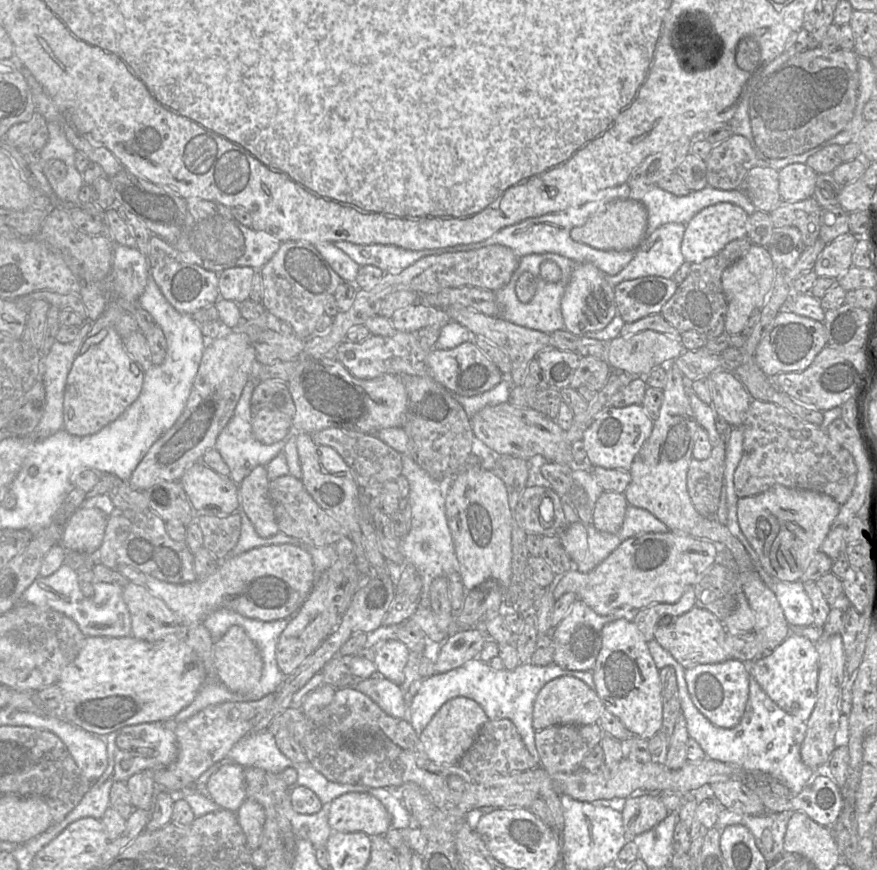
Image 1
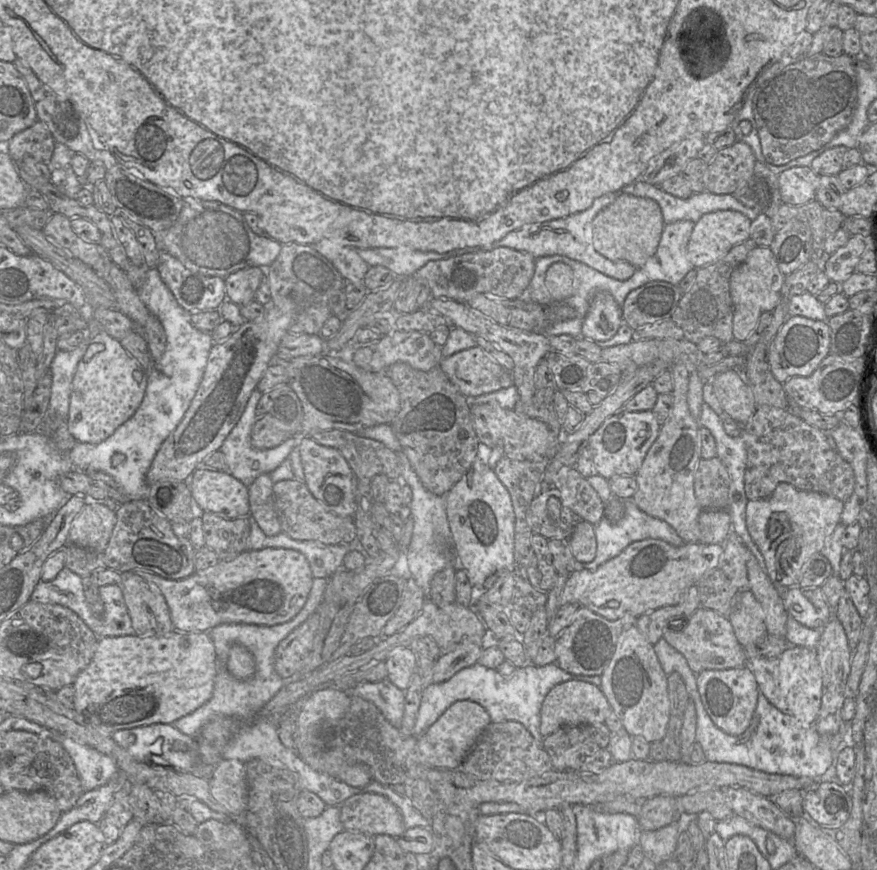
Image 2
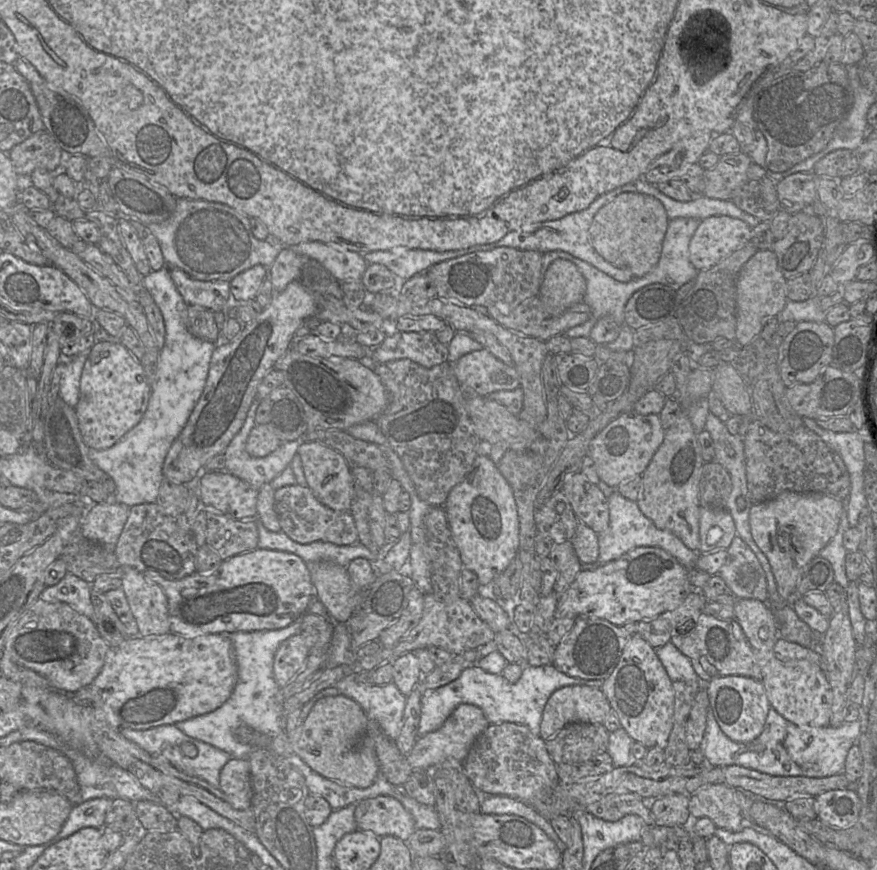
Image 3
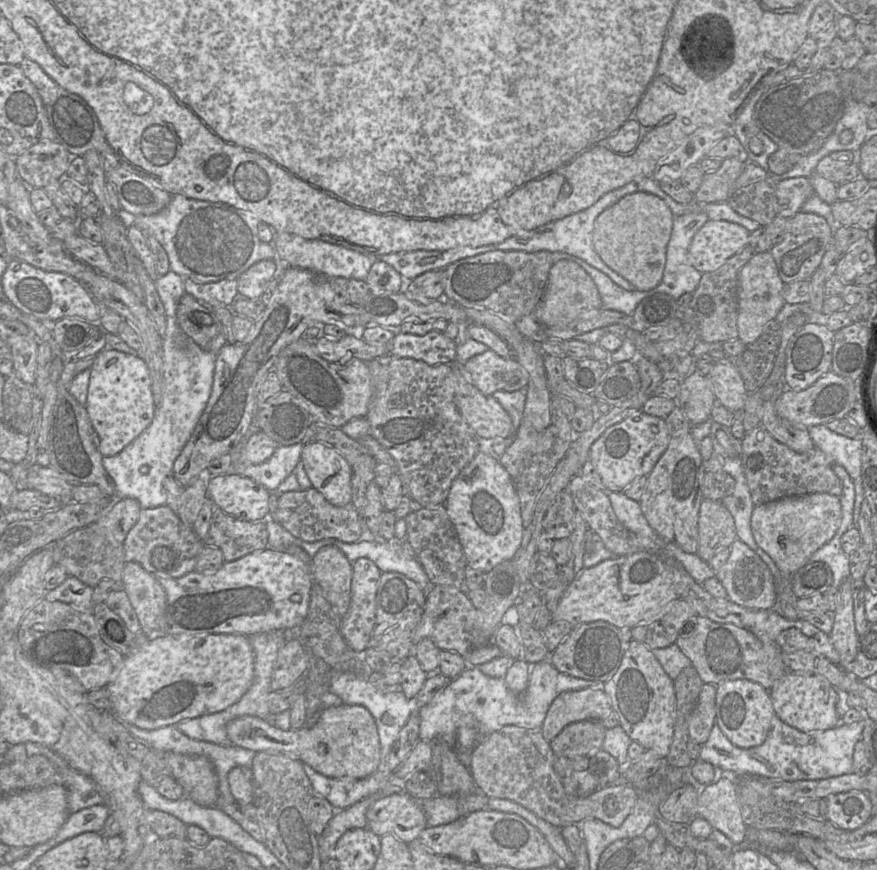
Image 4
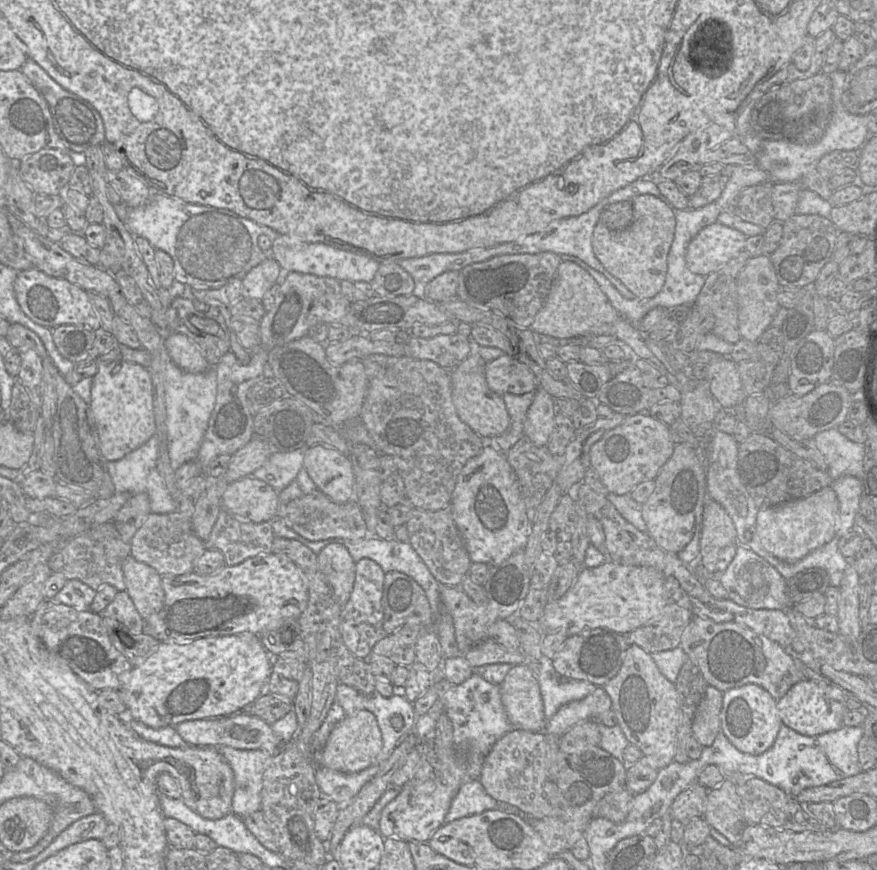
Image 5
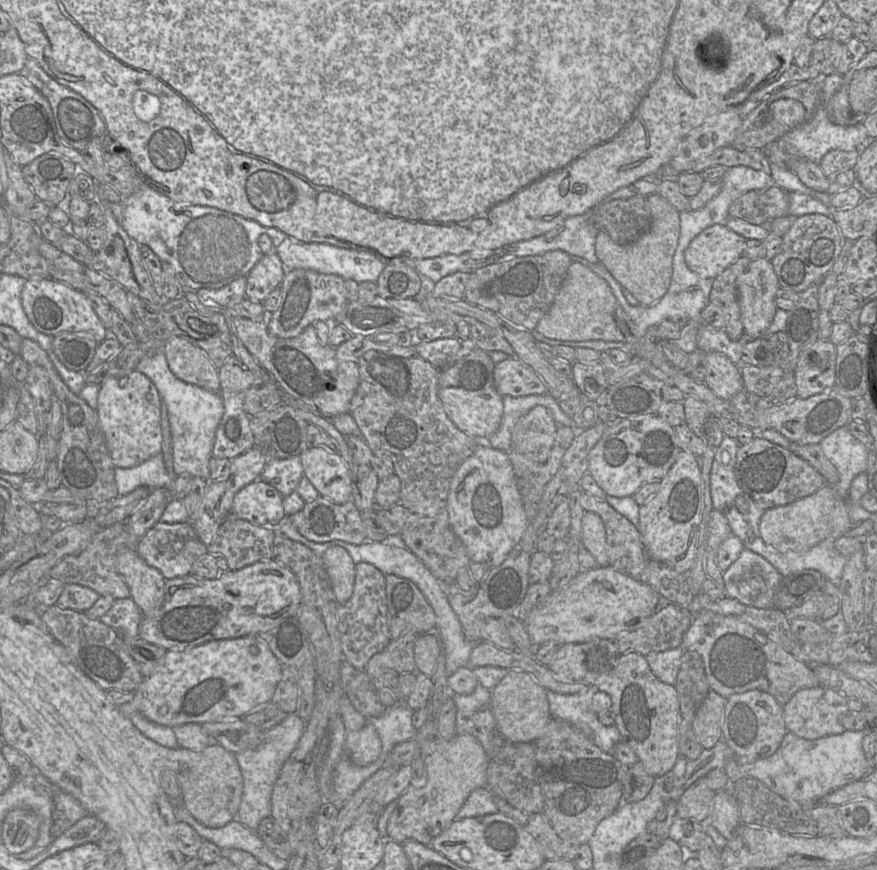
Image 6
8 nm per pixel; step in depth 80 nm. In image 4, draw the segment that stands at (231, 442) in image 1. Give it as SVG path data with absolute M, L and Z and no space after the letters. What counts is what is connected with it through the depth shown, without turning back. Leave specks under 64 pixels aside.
M256 408L247 432L238 445L229 452L232 460L230 473L248 477L270 492L274 492L282 481L294 472L296 465L301 460L303 444L296 443L288 446L279 446L273 455L261 464L253 465L241 462L241 452L248 439L254 433L260 431L256 422L256 414L258 412L259 409Z

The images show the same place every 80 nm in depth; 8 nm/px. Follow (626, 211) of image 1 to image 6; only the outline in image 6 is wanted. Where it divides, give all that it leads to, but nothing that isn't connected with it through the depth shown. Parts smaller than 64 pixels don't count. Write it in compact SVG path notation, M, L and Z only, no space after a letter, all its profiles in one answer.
M654 193L646 197L651 225L647 232L636 241L621 245L610 236L599 231L595 238L595 253L611 275L639 301L640 306L658 302L667 292L672 278L673 256L680 235L680 212L666 199Z

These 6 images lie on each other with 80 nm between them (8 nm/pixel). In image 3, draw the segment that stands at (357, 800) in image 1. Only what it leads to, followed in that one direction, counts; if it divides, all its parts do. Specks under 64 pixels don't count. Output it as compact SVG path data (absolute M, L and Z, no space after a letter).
M377 796L355 804L357 829L378 838L394 836L406 842L417 830L413 816L391 796Z

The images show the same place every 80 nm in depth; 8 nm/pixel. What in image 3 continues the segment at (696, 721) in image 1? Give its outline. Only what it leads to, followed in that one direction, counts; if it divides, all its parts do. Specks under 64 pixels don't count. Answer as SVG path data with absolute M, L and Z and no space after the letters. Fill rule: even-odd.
M670 641L662 647L655 648L655 652L672 681L681 680L690 685L697 685L698 691L703 686L688 657L681 653ZM770 707L762 733L752 742L739 743L728 738L709 708L707 726L701 743L703 755L710 766L738 765L773 776L805 776L822 778L844 772L849 749L861 734L861 722L844 722L833 727L800 727Z

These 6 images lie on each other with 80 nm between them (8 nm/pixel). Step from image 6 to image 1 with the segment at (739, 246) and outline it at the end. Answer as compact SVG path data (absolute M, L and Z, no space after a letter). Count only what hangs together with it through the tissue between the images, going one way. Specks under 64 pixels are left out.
M721 202L701 210L685 226L681 244L684 260L690 264L701 263L717 255L728 243L747 237L748 219L749 215L741 207L729 202Z

